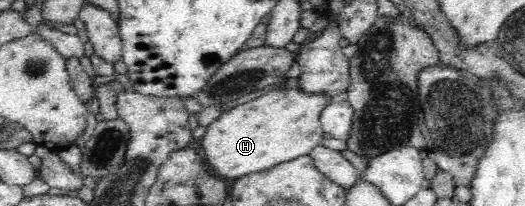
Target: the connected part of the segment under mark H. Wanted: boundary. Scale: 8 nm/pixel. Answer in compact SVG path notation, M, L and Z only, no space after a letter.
M281 88L251 102L224 111L207 127L197 143L212 167L212 173L236 180L252 172L266 170L280 162L288 162L310 154L325 136L321 112L332 104L326 92L306 92L303 88Z

